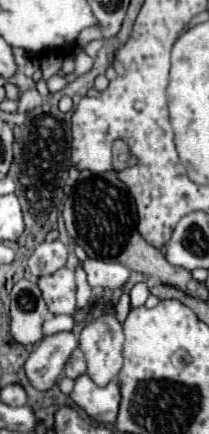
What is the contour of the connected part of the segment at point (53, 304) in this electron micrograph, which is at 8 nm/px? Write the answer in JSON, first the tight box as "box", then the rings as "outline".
{"box":[39,267,91,321],"outline":[[[67,267],[55,271],[53,275],[39,277],[39,289],[43,293],[43,299],[47,303],[47,309],[53,315],[69,315],[75,321],[83,321],[91,309],[79,309],[77,307],[77,285],[75,285],[75,273]]]}

